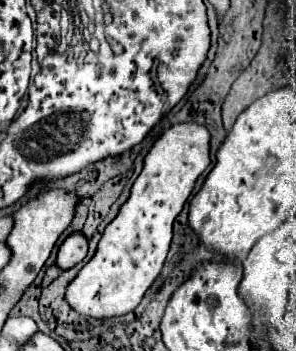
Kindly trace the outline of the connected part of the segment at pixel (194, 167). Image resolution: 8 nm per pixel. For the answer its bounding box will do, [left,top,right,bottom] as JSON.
[67,122,211,318]

